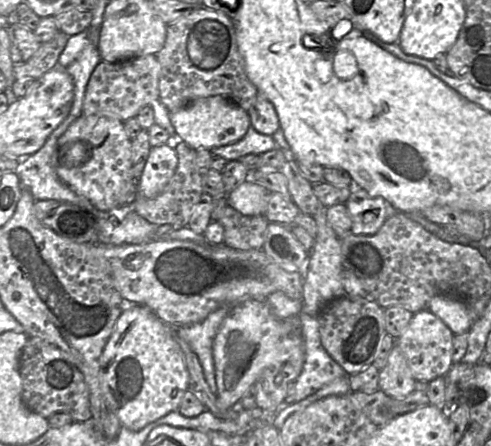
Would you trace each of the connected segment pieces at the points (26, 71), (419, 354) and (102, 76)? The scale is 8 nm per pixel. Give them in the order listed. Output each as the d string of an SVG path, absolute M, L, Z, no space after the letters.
M59 31L56 36L41 44L40 48L23 63L14 63L13 72L16 79L32 77L39 79L49 70L58 66L58 59L69 36Z
M421 309L413 314L405 330L395 338L395 345L402 350L413 378L430 382L445 376L452 367L453 337L451 329L438 316L428 309Z
M147 54L120 62L100 61L90 76L84 93L82 115L104 116L122 122L159 98L161 66L155 54Z

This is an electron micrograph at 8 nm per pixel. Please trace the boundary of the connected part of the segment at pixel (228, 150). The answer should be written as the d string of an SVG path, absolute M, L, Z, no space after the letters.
M250 126L240 140L228 145L214 147L210 151L230 161L238 160L247 154L260 155L275 148L282 149L285 154L290 153L289 144L281 128L270 136L261 134Z

